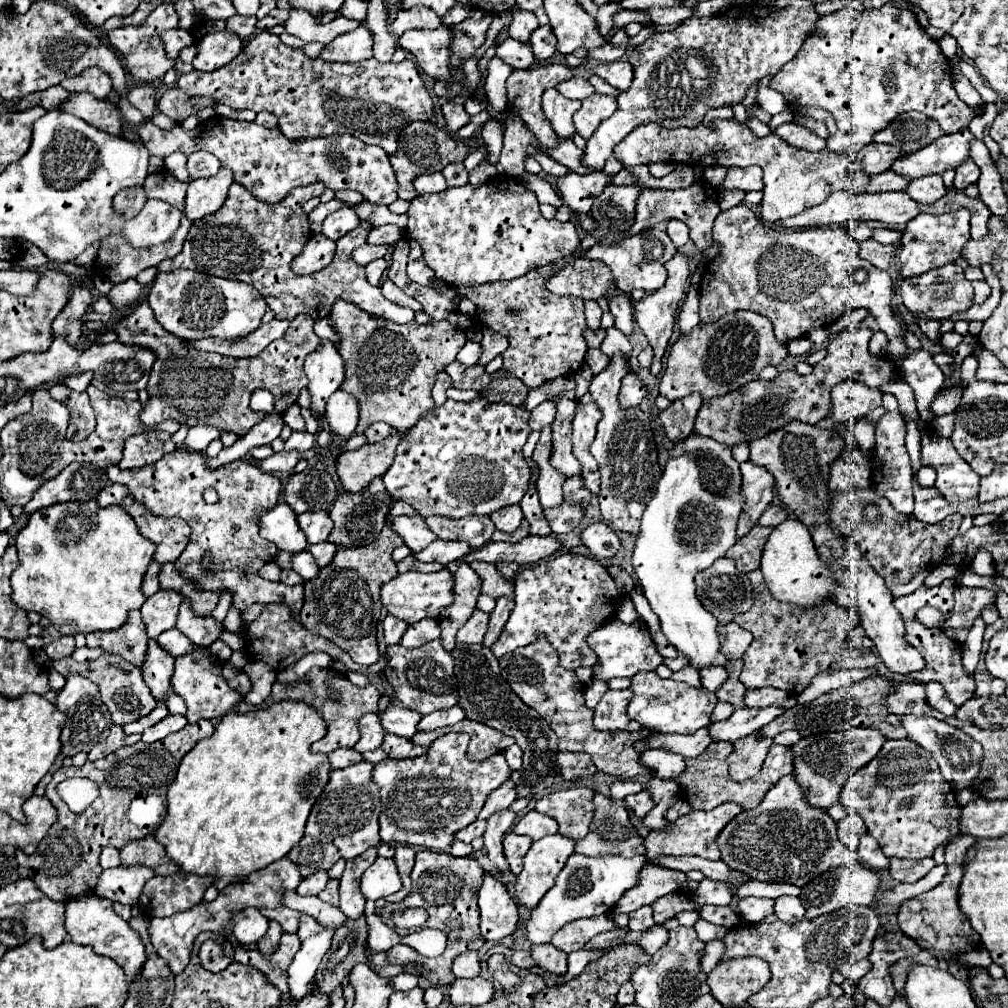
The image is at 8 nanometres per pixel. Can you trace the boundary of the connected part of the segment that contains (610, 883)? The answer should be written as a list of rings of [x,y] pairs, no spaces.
[[[573,853],[561,873],[555,879],[555,885],[543,899],[537,903],[535,911],[531,911],[529,921],[525,923],[527,939],[533,945],[543,945],[551,939],[551,935],[563,927],[567,921],[579,919],[579,917],[597,917],[611,913],[617,905],[617,901],[637,885],[639,871],[647,865],[645,857],[587,857]]]

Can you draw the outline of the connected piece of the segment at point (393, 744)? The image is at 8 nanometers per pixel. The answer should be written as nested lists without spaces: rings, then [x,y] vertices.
[[[391,733],[385,735],[385,741],[383,741],[381,747],[387,751],[387,755],[391,759],[407,759],[407,757],[413,759],[413,757],[419,757],[419,755],[427,753],[425,747],[419,747],[419,745],[411,743],[409,739],[399,737],[399,735],[391,735]]]

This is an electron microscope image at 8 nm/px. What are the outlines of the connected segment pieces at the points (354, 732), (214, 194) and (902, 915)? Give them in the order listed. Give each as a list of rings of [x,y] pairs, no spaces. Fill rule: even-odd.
[[[315,667],[307,673],[305,679],[301,681],[295,681],[291,685],[281,685],[279,681],[273,685],[273,693],[259,705],[261,709],[267,709],[271,707],[273,703],[277,701],[285,701],[285,699],[297,699],[297,701],[303,701],[311,707],[315,707],[317,711],[321,711],[323,719],[327,721],[327,735],[313,743],[311,745],[311,751],[313,753],[331,753],[339,747],[353,747],[357,741],[359,741],[359,717],[363,713],[377,713],[377,701],[379,701],[381,693],[377,691],[375,685],[365,685],[365,687],[357,687],[353,685],[343,673],[331,669],[331,667]]]
[[[219,169],[217,175],[207,179],[195,179],[189,183],[185,215],[191,221],[197,221],[205,215],[211,215],[221,209],[227,199],[227,191],[233,183],[233,175],[227,169]]]
[[[957,835],[955,843],[945,849],[945,865],[947,865],[947,875],[945,879],[931,891],[921,893],[909,901],[903,901],[897,913],[899,919],[899,929],[911,937],[913,941],[919,943],[923,949],[937,949],[943,953],[959,953],[959,951],[973,951],[981,945],[979,935],[973,931],[973,927],[967,923],[967,917],[961,913],[959,903],[957,903],[957,889],[963,877],[963,865],[965,865],[965,853],[975,845],[975,837],[971,835]]]

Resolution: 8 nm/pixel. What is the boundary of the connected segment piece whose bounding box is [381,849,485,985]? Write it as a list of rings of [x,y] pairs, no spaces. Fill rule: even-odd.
[[[421,849],[415,855],[415,867],[411,871],[413,887],[411,895],[403,903],[393,903],[387,905],[381,919],[391,927],[391,915],[397,911],[405,911],[411,907],[421,907],[429,913],[427,919],[431,919],[433,927],[443,929],[447,933],[447,949],[435,957],[423,957],[415,949],[407,945],[395,945],[387,951],[389,963],[397,965],[419,965],[423,969],[423,977],[433,983],[433,985],[449,985],[455,981],[455,975],[451,973],[453,959],[465,951],[471,949],[481,949],[485,941],[479,935],[479,909],[477,909],[477,891],[483,881],[483,869],[473,857],[453,857],[449,853],[439,853],[439,851],[427,851]]]

